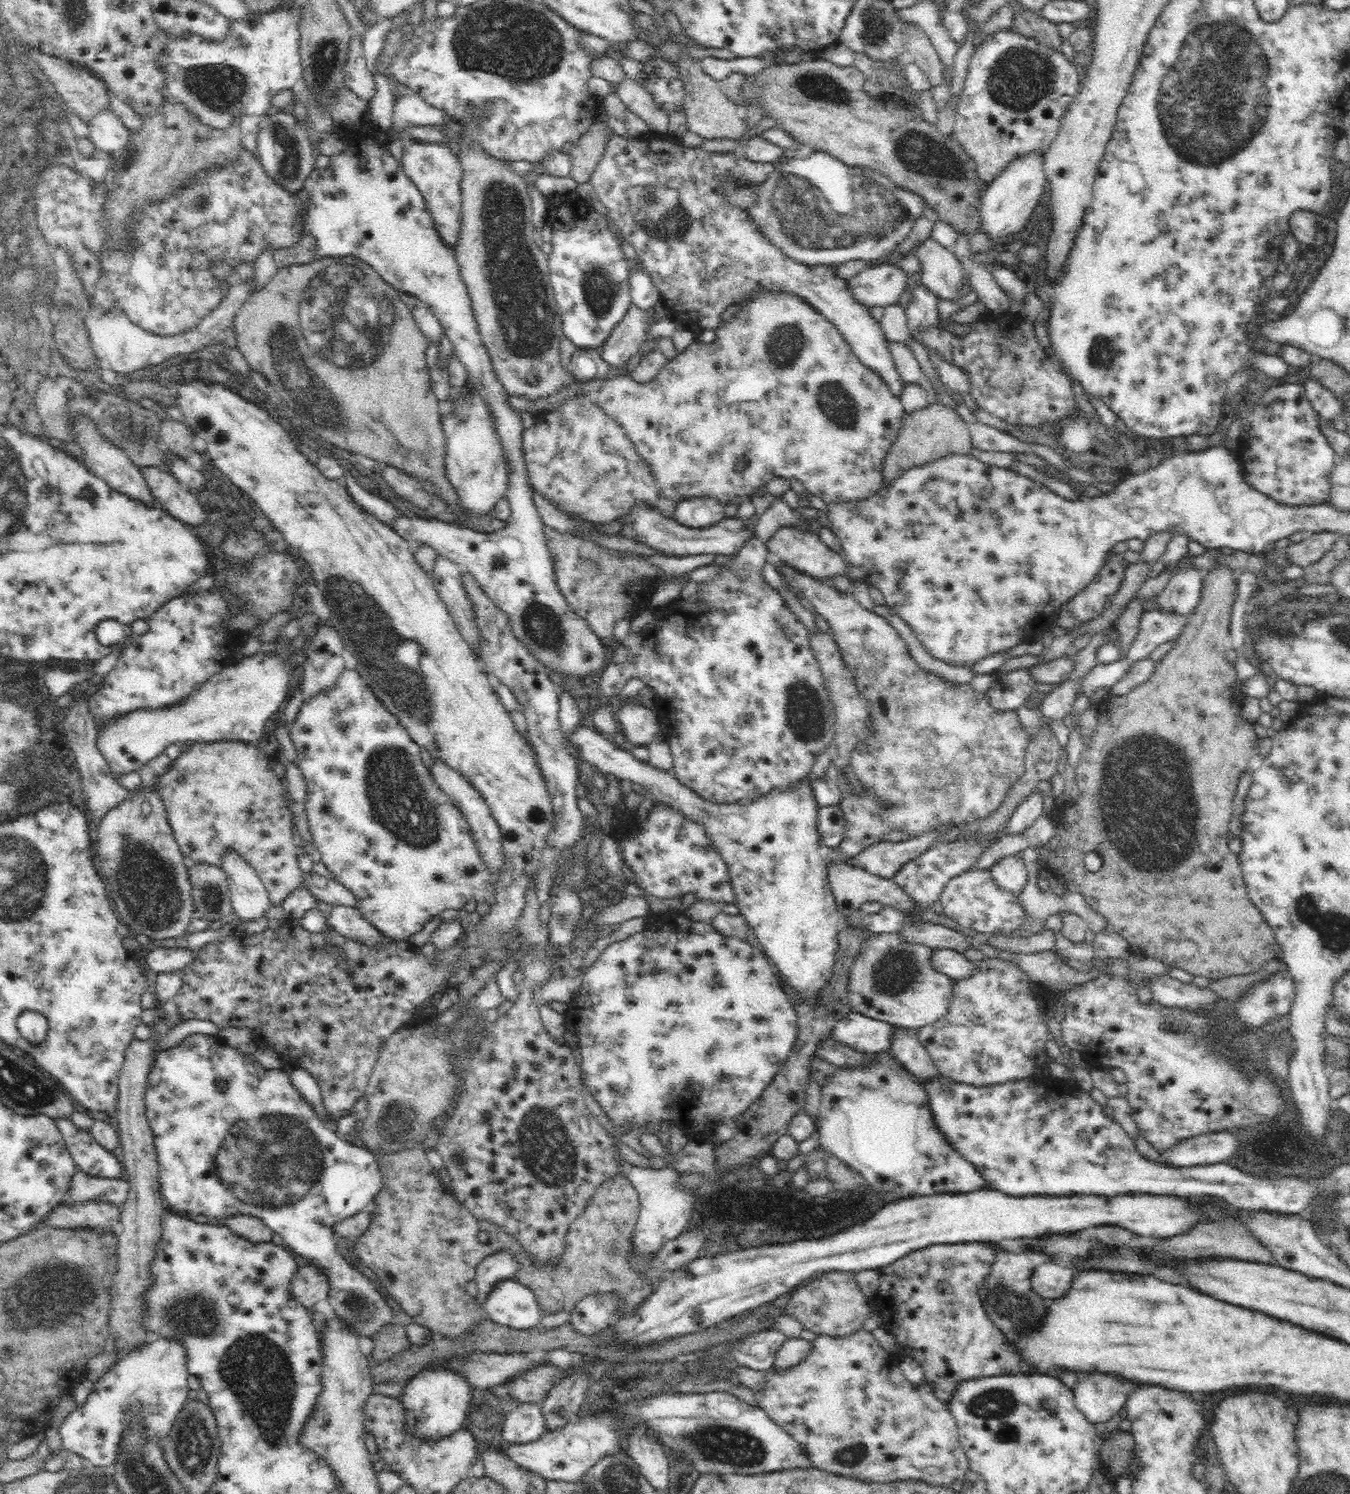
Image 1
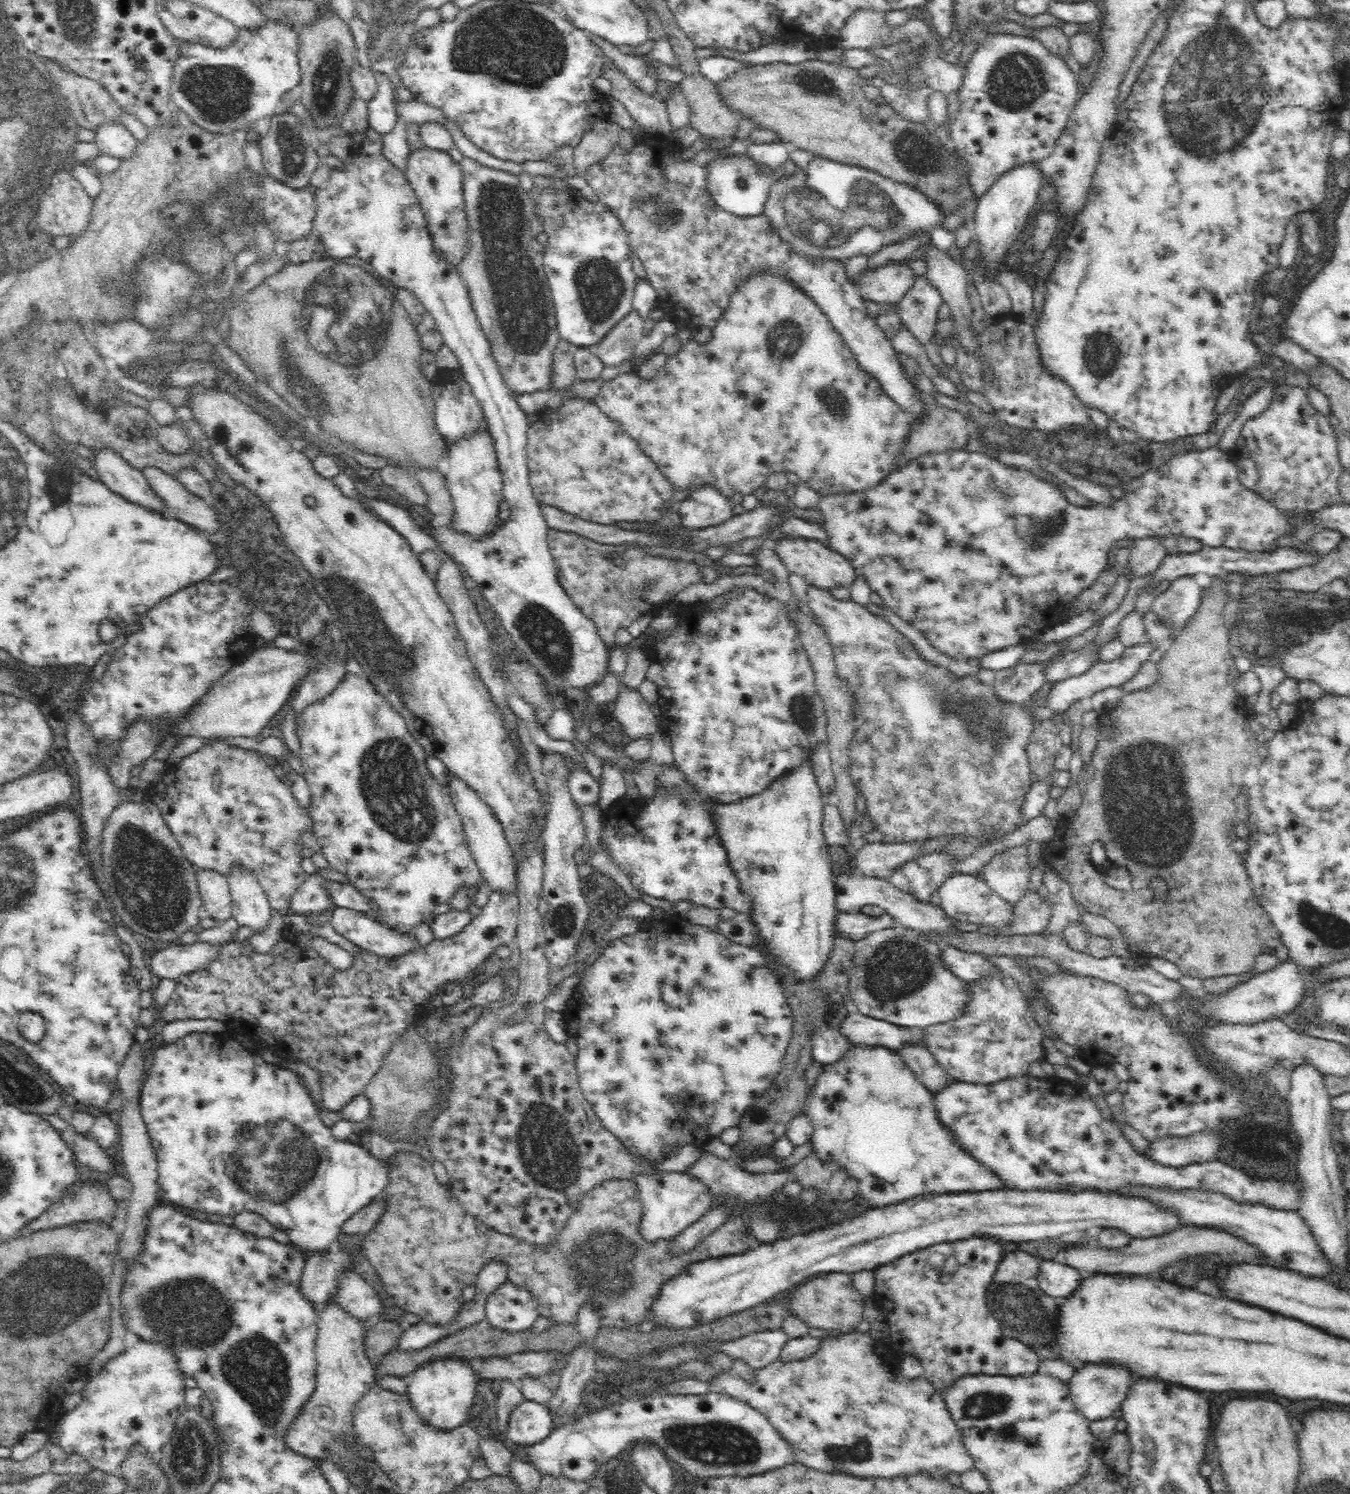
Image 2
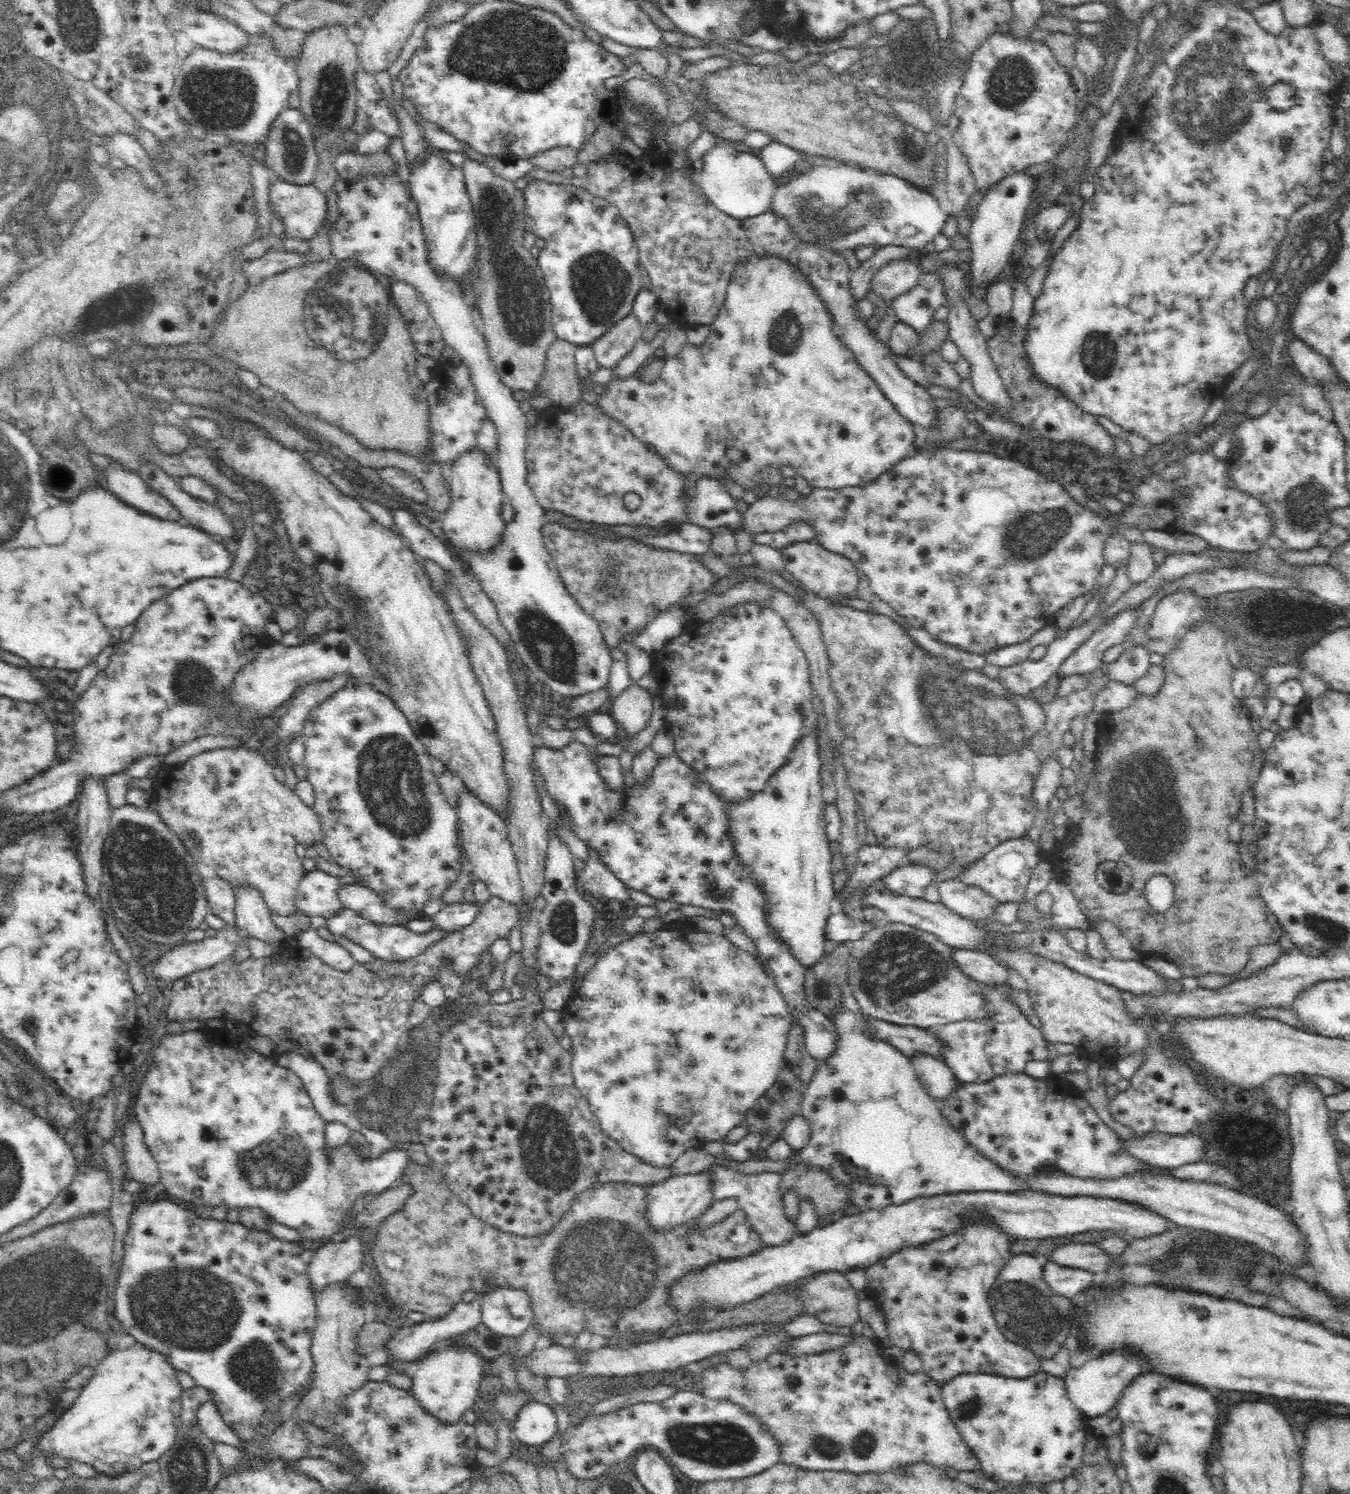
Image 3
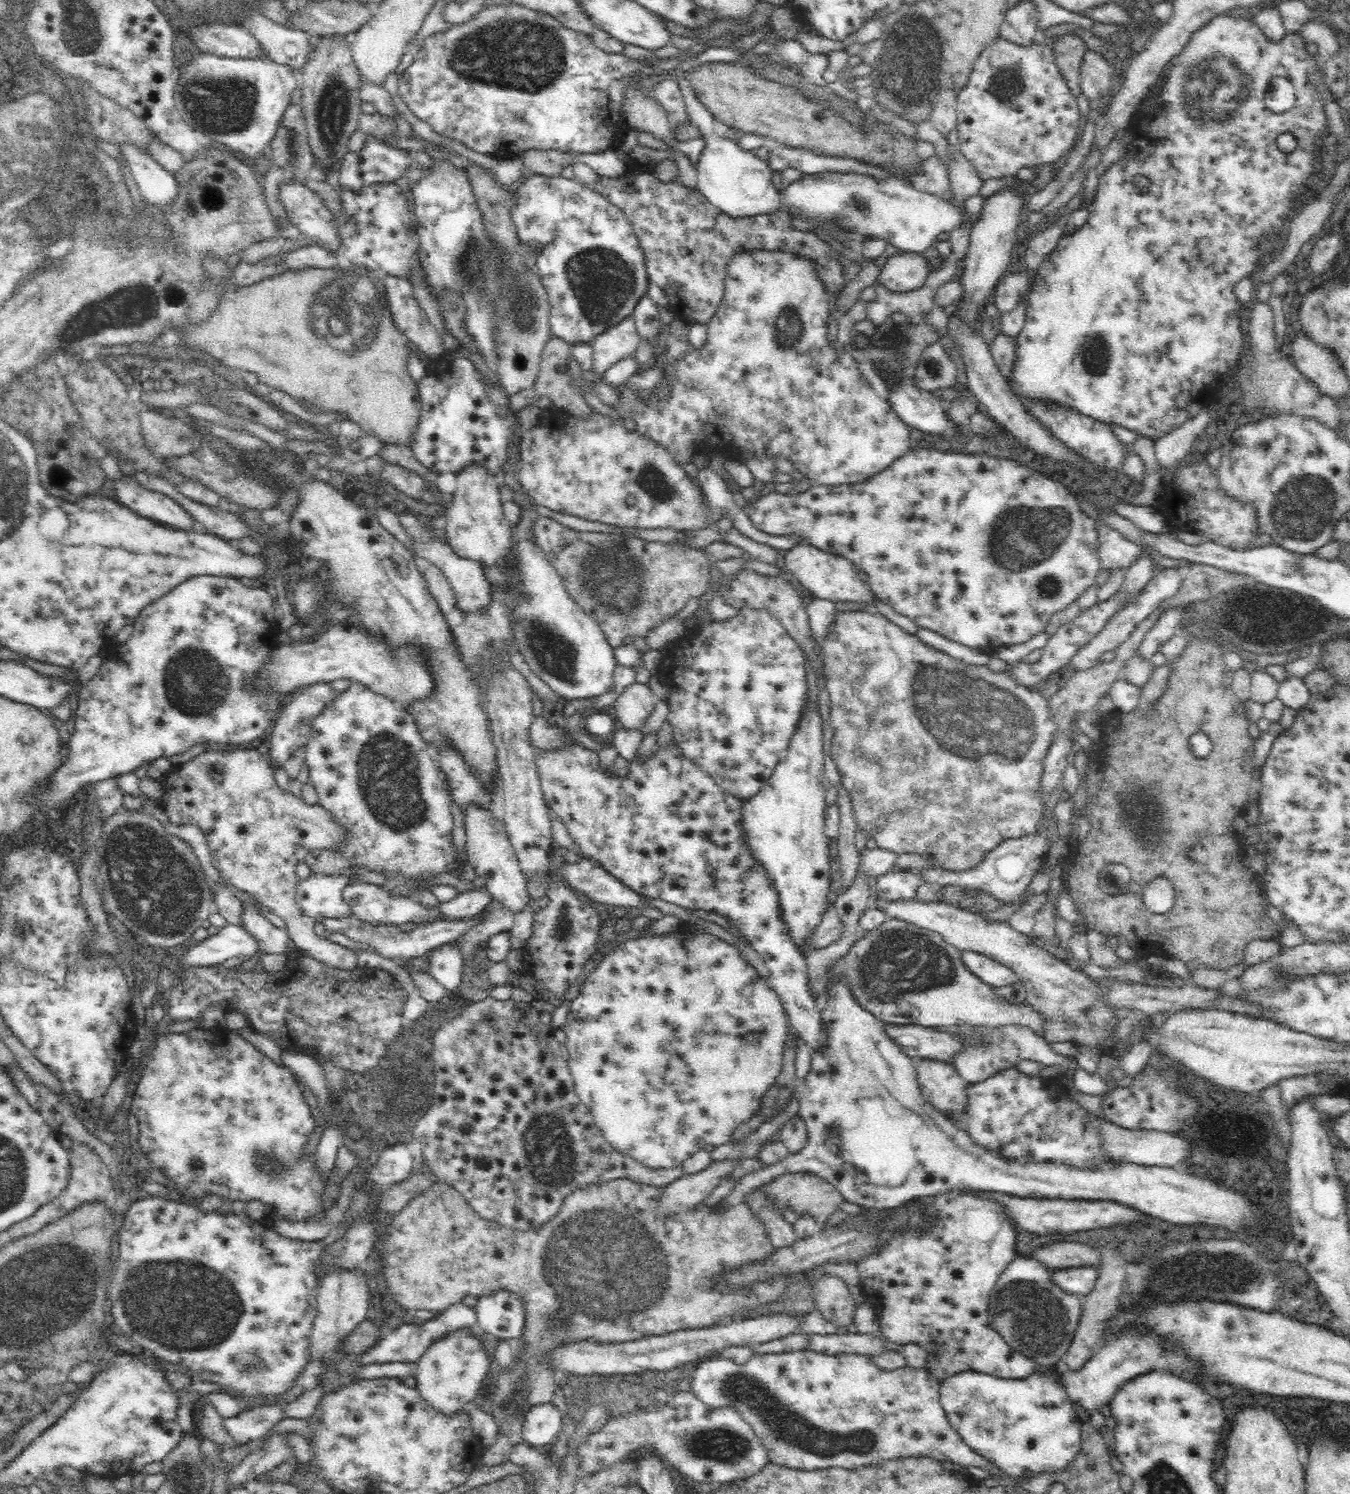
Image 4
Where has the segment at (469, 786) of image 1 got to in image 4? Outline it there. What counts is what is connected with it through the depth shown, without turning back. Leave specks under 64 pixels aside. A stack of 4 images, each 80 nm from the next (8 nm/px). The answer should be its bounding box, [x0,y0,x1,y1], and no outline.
[461,802,529,912]

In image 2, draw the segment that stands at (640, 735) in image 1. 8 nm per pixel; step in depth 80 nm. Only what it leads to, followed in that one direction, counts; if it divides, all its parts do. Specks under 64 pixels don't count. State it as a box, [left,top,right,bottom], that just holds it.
[613,688,660,741]

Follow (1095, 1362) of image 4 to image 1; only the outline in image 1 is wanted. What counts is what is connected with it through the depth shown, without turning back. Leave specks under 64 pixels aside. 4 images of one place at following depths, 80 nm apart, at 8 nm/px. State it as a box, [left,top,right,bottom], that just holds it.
[1075,1374,1129,1423]

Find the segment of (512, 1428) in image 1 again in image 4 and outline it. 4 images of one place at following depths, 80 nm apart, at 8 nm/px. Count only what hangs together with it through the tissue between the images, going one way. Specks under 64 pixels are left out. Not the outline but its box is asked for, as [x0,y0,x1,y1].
[519,1403,561,1448]

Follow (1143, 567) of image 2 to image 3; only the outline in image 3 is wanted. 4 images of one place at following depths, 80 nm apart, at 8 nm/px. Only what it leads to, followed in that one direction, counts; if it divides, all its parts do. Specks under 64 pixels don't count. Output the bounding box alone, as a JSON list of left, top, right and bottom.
[1127,540,1158,584]

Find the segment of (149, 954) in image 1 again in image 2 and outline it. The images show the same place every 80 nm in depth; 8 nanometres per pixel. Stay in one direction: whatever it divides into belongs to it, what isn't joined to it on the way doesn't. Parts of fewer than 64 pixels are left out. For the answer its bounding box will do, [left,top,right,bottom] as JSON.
[150,944,217,979]

